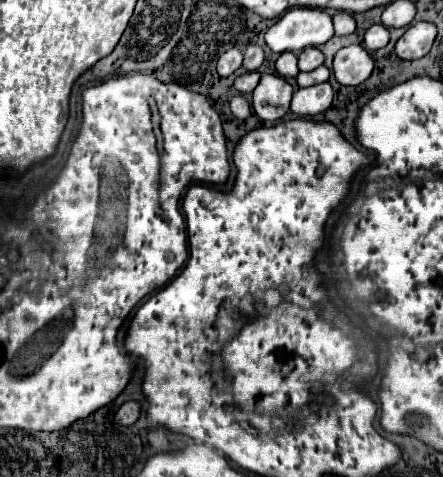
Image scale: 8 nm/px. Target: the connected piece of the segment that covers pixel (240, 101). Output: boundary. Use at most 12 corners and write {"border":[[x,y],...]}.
{"border":[[235,96],[231,100],[231,112],[245,120],[251,114],[245,96]]}

